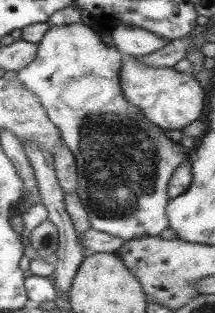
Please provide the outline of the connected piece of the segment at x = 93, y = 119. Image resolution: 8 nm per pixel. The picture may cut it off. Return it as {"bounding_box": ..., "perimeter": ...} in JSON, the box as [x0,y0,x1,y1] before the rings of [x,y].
{"bounding_box":[16,21,193,242],"perimeter":[[[80,21],[74,24],[66,24],[66,26],[48,26],[48,30],[42,34],[42,38],[40,38],[40,42],[36,44],[36,47],[38,47],[38,50],[36,50],[34,60],[17,72],[16,79],[24,85],[25,89],[28,89],[28,91],[34,93],[34,96],[38,97],[40,105],[42,105],[44,111],[46,111],[46,117],[48,117],[52,125],[58,129],[62,142],[66,144],[66,148],[68,148],[70,154],[74,156],[76,164],[75,194],[78,196],[80,203],[82,203],[82,207],[86,210],[86,215],[90,222],[90,229],[109,234],[109,236],[114,236],[115,238],[120,238],[123,242],[143,237],[156,237],[162,230],[166,229],[169,224],[165,216],[166,205],[170,199],[167,194],[168,180],[170,180],[170,176],[172,176],[178,164],[182,164],[182,162],[191,163],[193,161],[193,150],[191,153],[188,152],[188,149],[182,147],[182,145],[177,142],[177,138],[174,134],[163,131],[160,127],[150,123],[150,121],[144,119],[138,107],[128,104],[128,101],[126,101],[124,95],[122,95],[122,89],[120,89],[119,85],[120,65],[122,64],[122,58],[124,56],[122,56],[114,46],[107,46],[101,43],[98,35],[96,35],[90,26],[84,25]]]}

